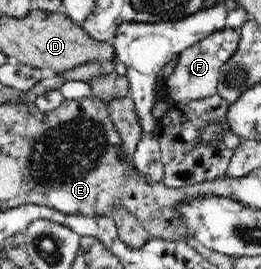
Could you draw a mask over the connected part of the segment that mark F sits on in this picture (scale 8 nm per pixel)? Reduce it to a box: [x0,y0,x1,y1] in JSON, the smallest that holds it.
[163,29,240,102]

